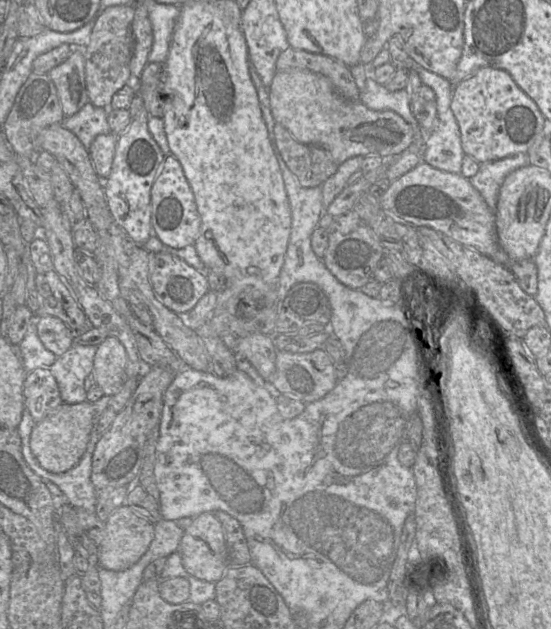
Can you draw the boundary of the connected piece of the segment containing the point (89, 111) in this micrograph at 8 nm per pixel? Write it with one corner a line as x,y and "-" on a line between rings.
87,102
76,114
64,117
61,124
89,149
97,136
111,133
107,121
108,110

